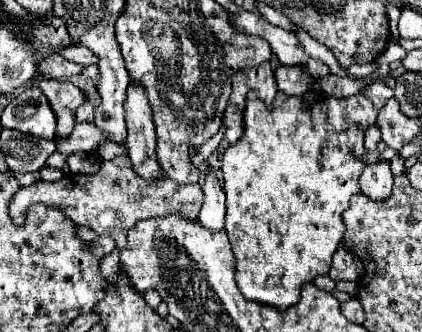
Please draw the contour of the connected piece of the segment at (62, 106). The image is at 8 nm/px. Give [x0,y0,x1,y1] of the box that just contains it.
[36,74,84,138]

